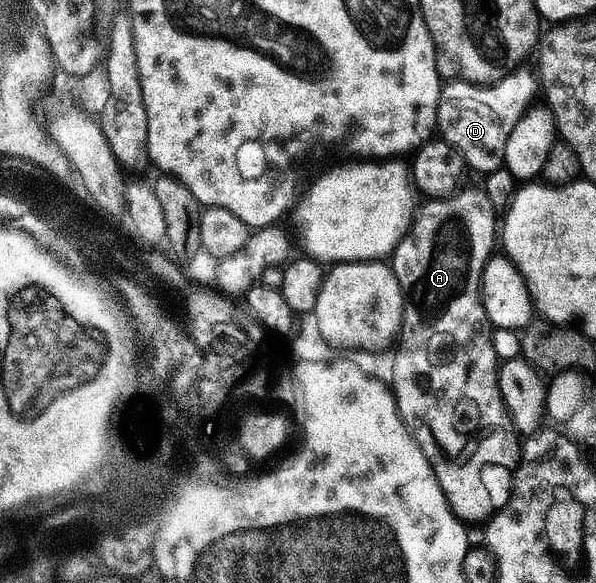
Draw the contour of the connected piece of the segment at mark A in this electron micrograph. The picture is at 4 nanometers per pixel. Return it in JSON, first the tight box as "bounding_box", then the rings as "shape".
{"bounding_box":[391,186,523,521],"shape":[[[462,186],[448,197],[441,199],[426,198],[424,200],[425,204],[422,207],[420,204],[416,208],[408,231],[397,242],[397,248],[393,250],[391,266],[405,294],[405,310],[401,313],[401,329],[399,332],[401,351],[398,350],[396,352],[396,367],[394,369],[391,390],[393,396],[397,398],[397,412],[409,424],[413,436],[417,439],[417,443],[423,449],[426,457],[429,458],[435,477],[439,481],[439,485],[443,489],[443,493],[450,505],[453,506],[453,512],[462,521],[470,521],[469,519],[475,519],[471,521],[485,521],[488,520],[490,515],[500,511],[501,508],[507,505],[509,493],[513,489],[513,476],[507,473],[507,471],[505,475],[505,467],[509,467],[508,469],[516,468],[521,458],[523,443],[518,436],[515,425],[511,421],[511,417],[507,413],[503,397],[499,393],[499,381],[497,380],[499,358],[497,359],[497,351],[493,348],[493,334],[495,334],[495,331],[489,322],[487,313],[483,309],[483,301],[481,300],[481,274],[483,273],[483,265],[495,251],[495,240],[499,235],[499,211],[480,186],[464,187]]]}

